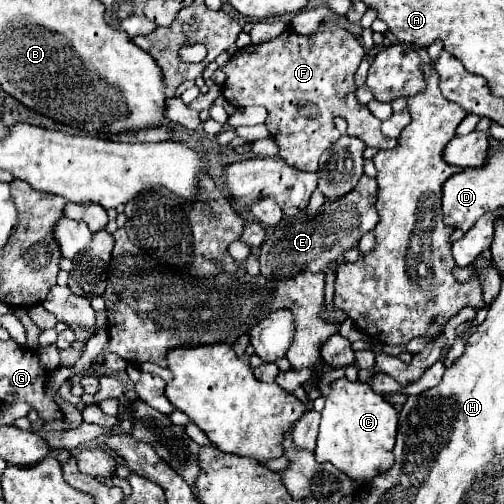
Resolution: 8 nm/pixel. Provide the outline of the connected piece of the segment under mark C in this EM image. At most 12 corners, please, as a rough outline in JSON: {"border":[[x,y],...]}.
{"border":[[337,379],[315,457],[357,483],[393,467],[397,411]]}

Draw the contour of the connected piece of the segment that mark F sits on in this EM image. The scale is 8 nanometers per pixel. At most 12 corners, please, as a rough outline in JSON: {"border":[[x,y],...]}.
{"border":[[339,25],[285,31],[223,67],[223,97],[267,107],[279,157],[315,173],[347,135],[397,147],[355,101],[367,51]]}

